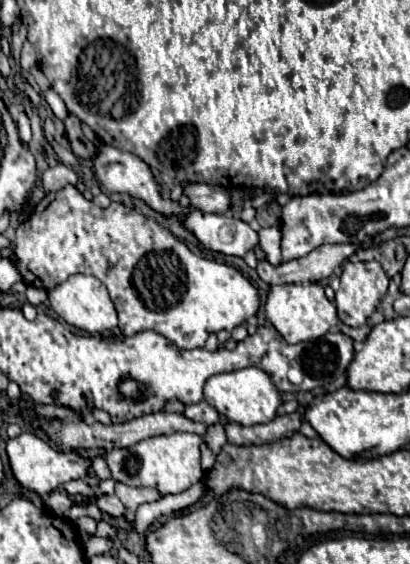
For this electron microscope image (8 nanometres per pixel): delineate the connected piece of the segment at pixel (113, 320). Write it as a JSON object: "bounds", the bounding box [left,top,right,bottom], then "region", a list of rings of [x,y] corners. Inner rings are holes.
{"bounds":[48,275,118,333],"region":[[[72,275],[68,277],[64,283],[60,283],[58,287],[54,287],[48,293],[50,299],[50,307],[70,325],[88,331],[88,333],[102,333],[102,331],[110,331],[114,327],[118,327],[118,317],[116,317],[116,309],[114,303],[106,291],[106,287],[102,285],[102,281],[98,281],[96,277],[90,275]]]}

